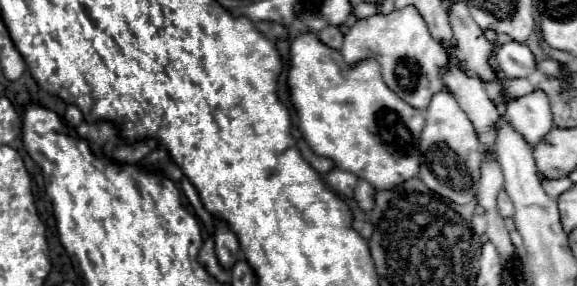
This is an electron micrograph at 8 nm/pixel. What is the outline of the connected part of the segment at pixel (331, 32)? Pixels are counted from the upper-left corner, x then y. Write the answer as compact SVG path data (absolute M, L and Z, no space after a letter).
M327 26L325 30L321 30L321 32L317 34L317 38L319 38L325 46L331 46L331 48L335 48L335 50L339 50L341 44L343 44L343 34L341 34L341 30L339 30L337 26Z

